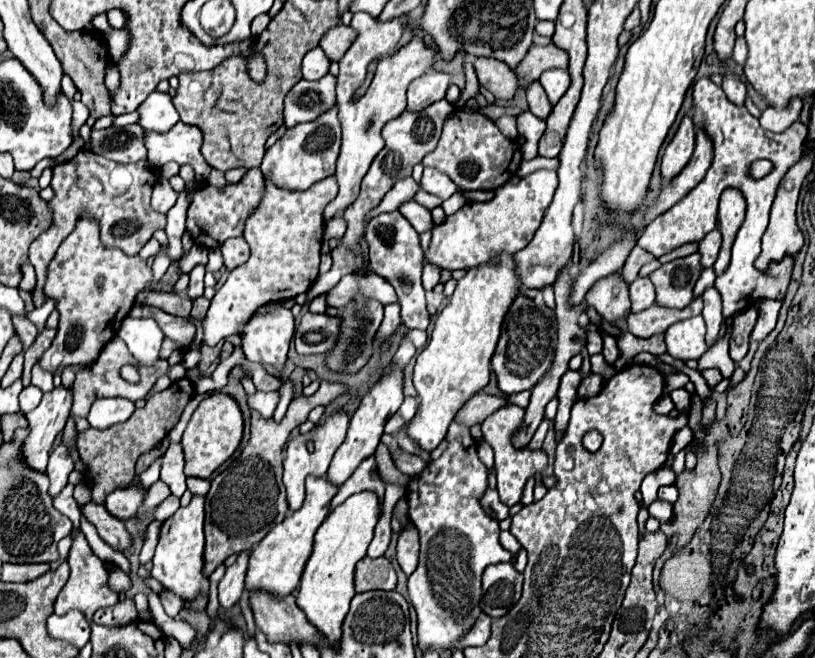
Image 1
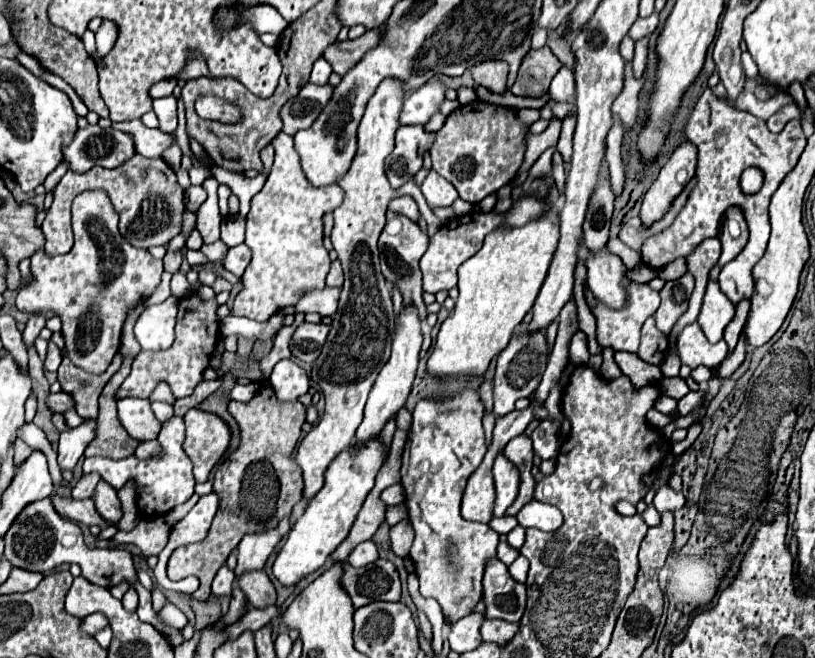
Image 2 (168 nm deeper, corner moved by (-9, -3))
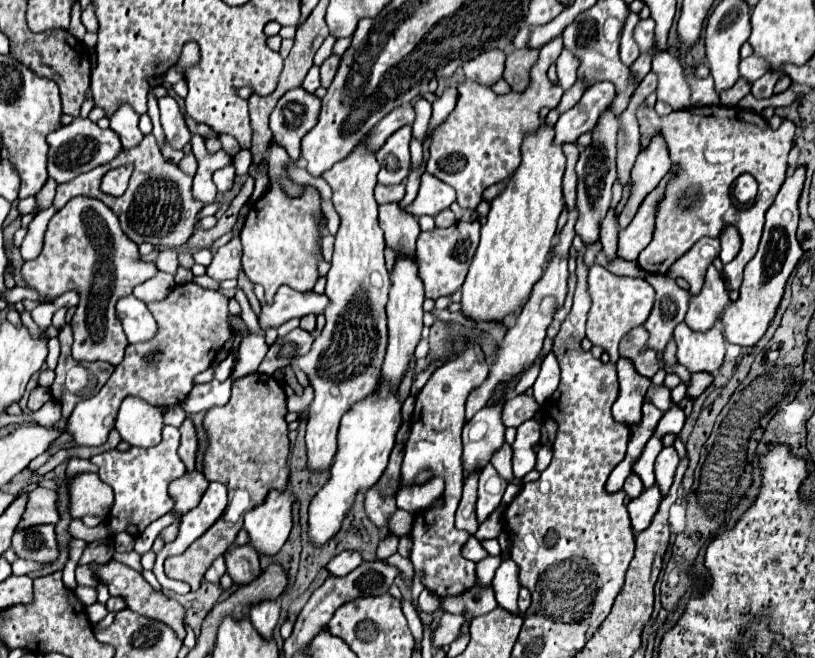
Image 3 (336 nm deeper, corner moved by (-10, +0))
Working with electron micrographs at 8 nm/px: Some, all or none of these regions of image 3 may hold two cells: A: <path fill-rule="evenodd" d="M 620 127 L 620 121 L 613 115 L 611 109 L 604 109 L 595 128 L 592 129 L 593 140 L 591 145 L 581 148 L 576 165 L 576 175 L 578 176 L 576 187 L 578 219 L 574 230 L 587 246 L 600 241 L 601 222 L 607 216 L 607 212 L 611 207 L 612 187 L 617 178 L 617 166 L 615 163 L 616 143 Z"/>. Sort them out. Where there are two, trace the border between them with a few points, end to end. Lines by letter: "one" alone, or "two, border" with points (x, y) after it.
A: one

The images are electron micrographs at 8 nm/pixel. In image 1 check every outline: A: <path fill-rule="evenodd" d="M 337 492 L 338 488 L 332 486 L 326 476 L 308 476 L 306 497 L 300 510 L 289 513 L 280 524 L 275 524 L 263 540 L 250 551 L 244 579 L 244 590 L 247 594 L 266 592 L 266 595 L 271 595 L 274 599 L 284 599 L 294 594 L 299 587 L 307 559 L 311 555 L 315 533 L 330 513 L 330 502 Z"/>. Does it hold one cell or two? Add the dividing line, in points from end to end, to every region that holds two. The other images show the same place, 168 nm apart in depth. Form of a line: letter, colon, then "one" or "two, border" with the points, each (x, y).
A: one

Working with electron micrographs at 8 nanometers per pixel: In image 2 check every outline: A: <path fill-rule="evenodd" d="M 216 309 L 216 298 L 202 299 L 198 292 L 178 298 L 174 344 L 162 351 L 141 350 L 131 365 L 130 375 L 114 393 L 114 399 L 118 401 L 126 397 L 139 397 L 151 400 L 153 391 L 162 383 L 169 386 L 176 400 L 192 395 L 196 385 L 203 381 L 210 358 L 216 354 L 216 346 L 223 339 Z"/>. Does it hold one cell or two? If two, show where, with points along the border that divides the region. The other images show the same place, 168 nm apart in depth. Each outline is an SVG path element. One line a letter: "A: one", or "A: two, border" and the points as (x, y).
A: one

